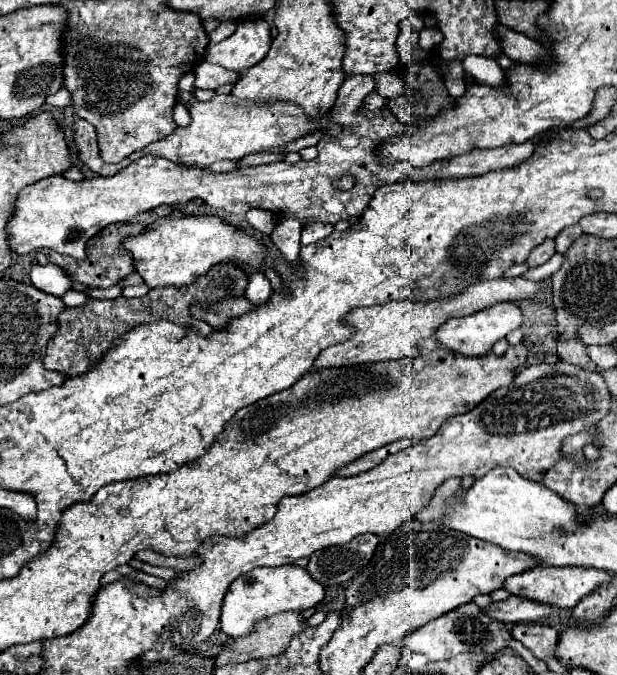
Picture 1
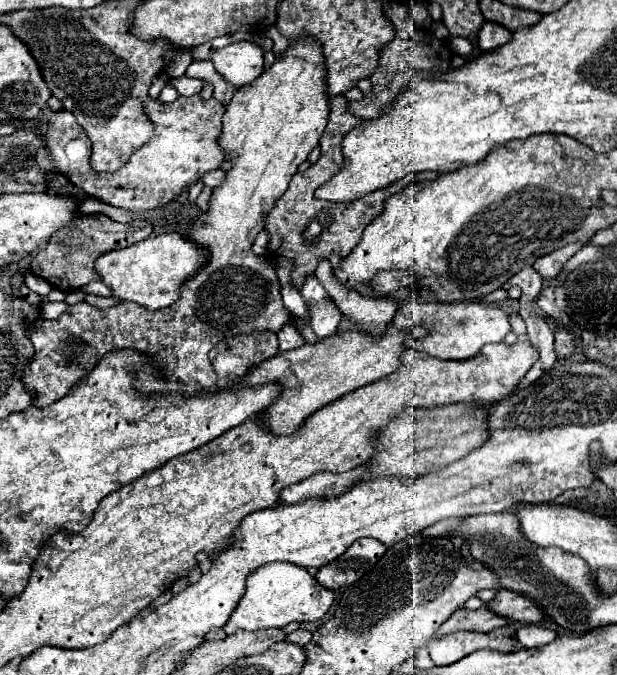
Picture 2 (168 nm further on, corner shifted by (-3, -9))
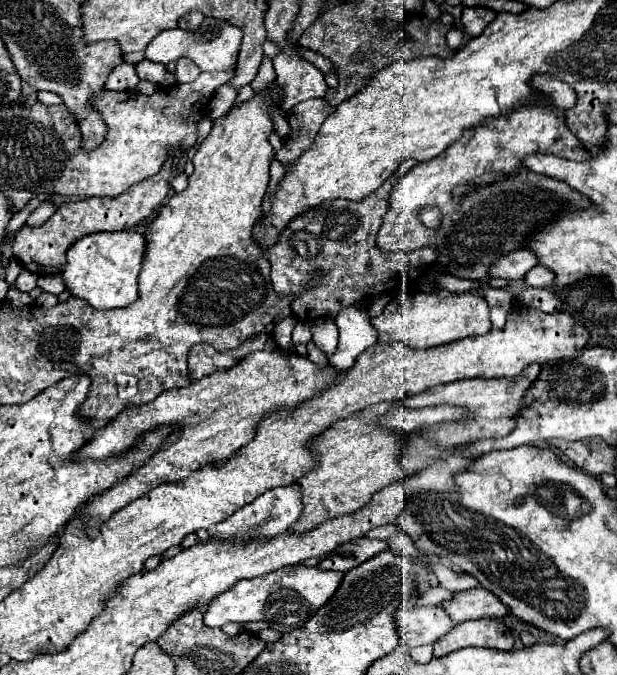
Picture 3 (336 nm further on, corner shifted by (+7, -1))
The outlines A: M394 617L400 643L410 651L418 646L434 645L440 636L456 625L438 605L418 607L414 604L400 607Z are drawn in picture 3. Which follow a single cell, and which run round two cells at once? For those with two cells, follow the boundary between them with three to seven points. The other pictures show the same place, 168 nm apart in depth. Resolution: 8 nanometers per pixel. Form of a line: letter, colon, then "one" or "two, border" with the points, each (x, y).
A: one

